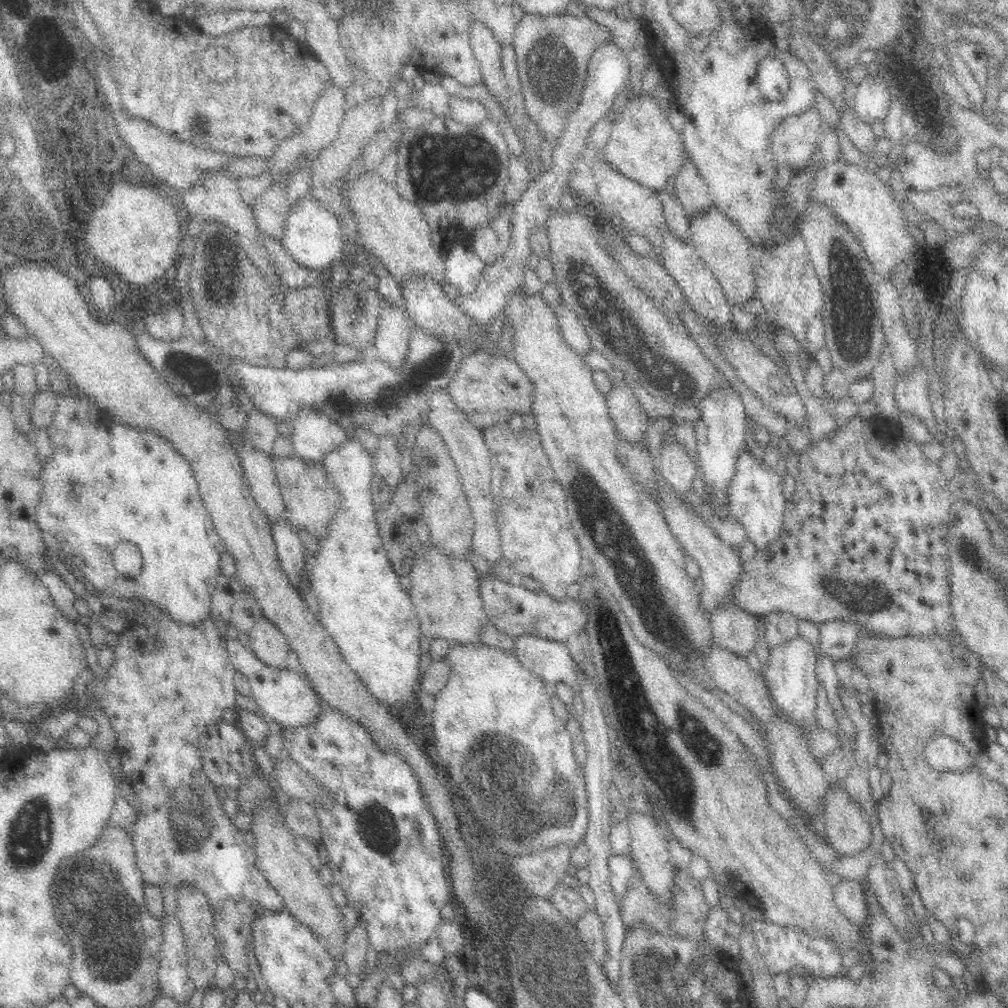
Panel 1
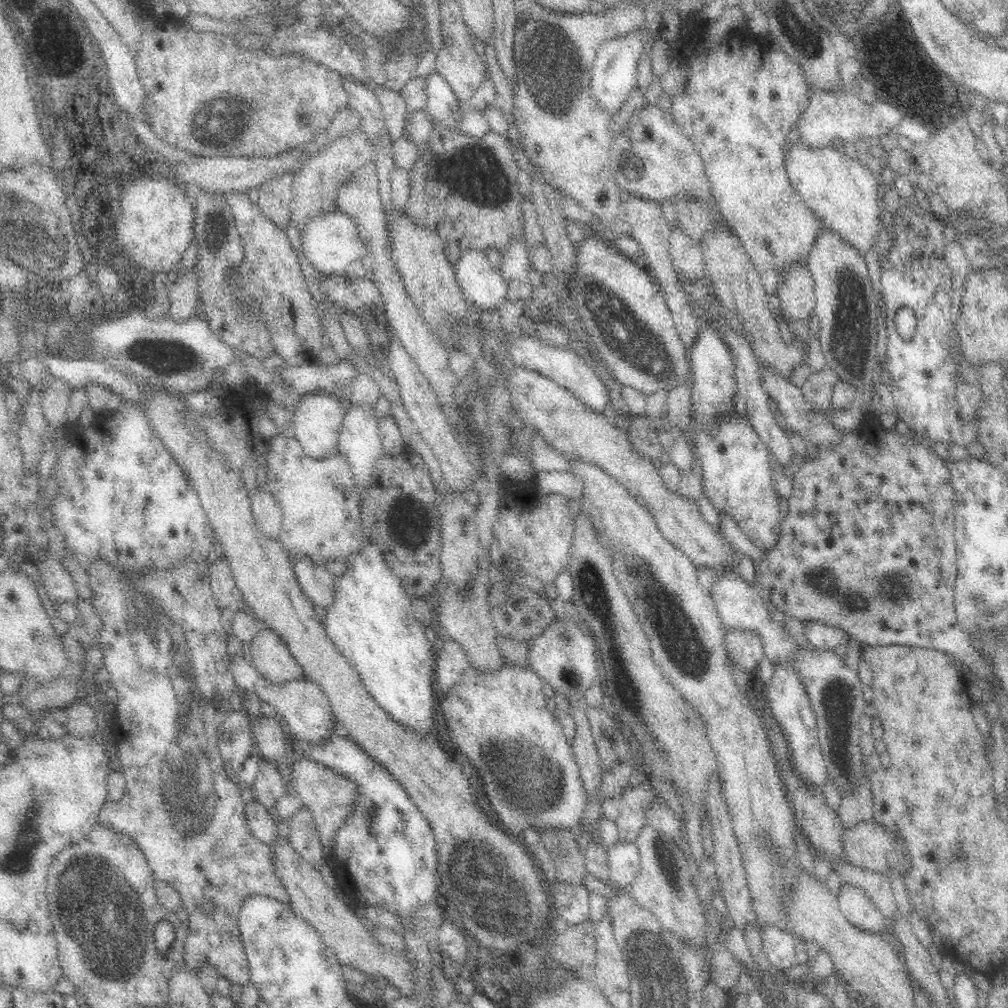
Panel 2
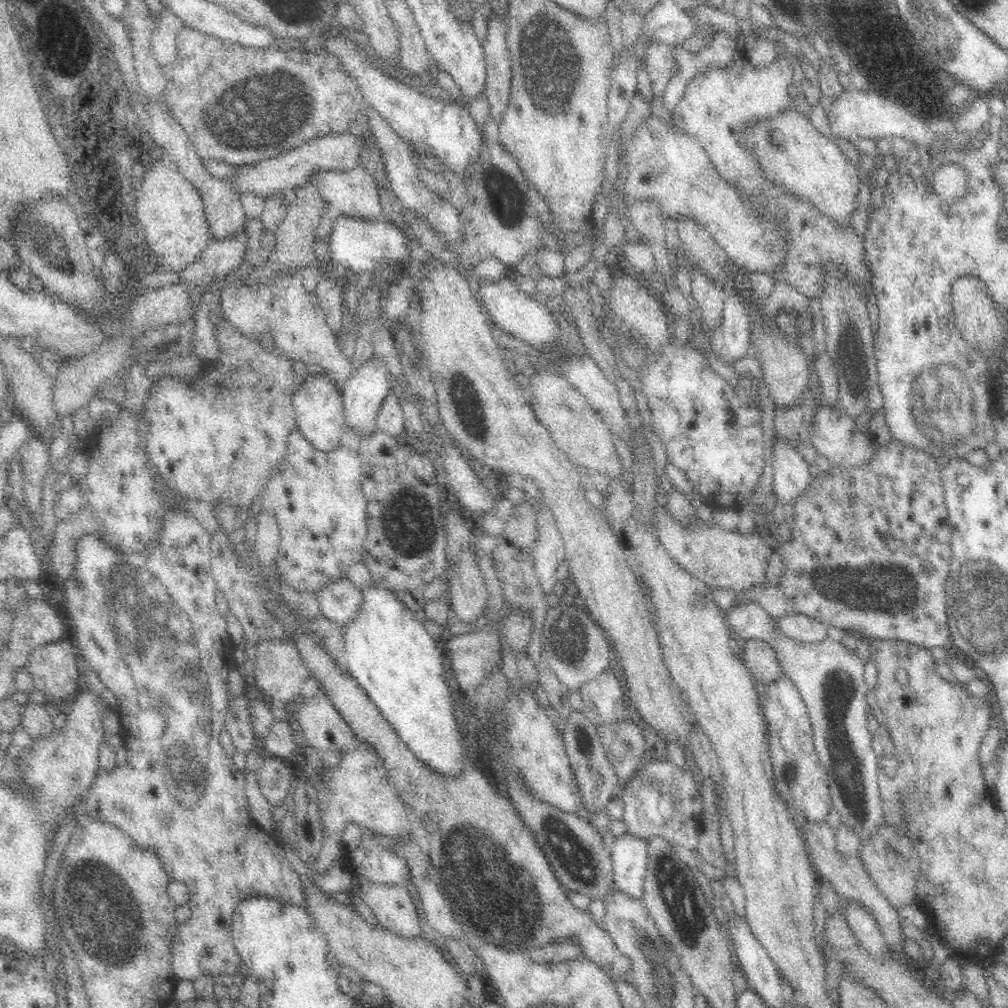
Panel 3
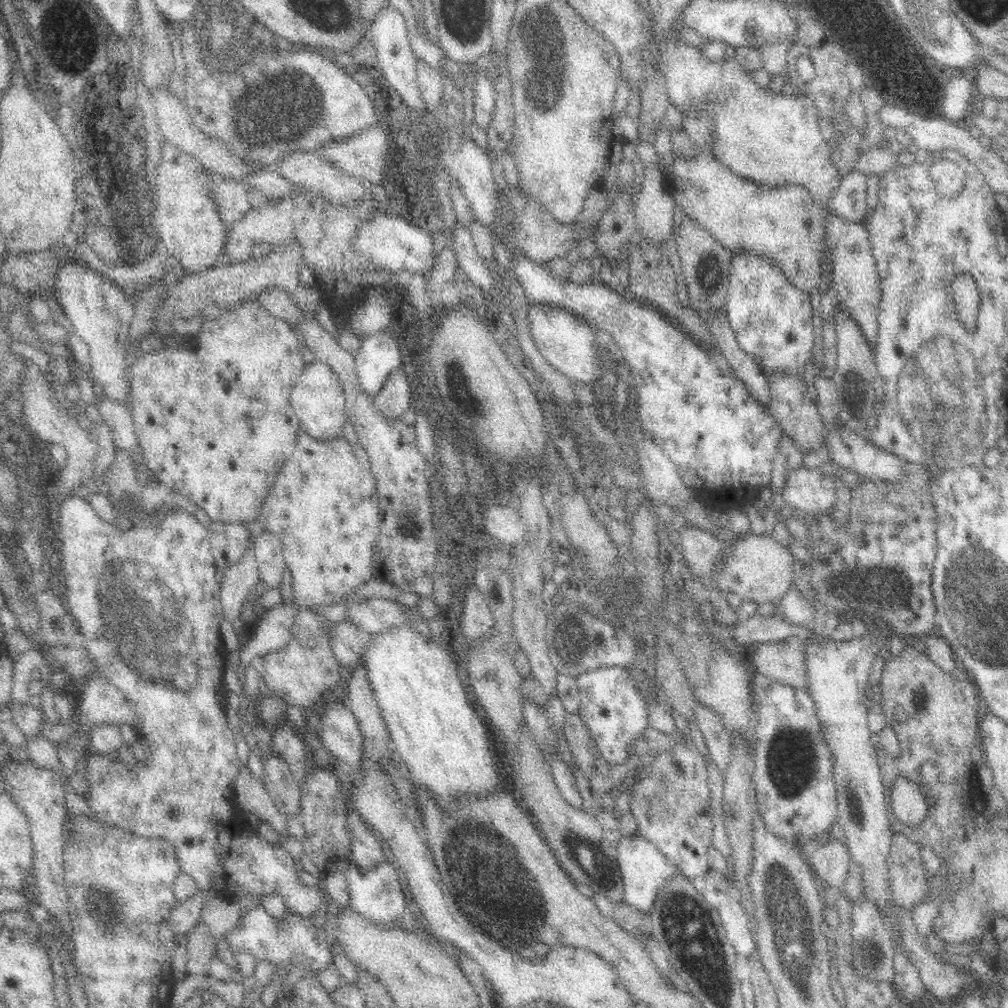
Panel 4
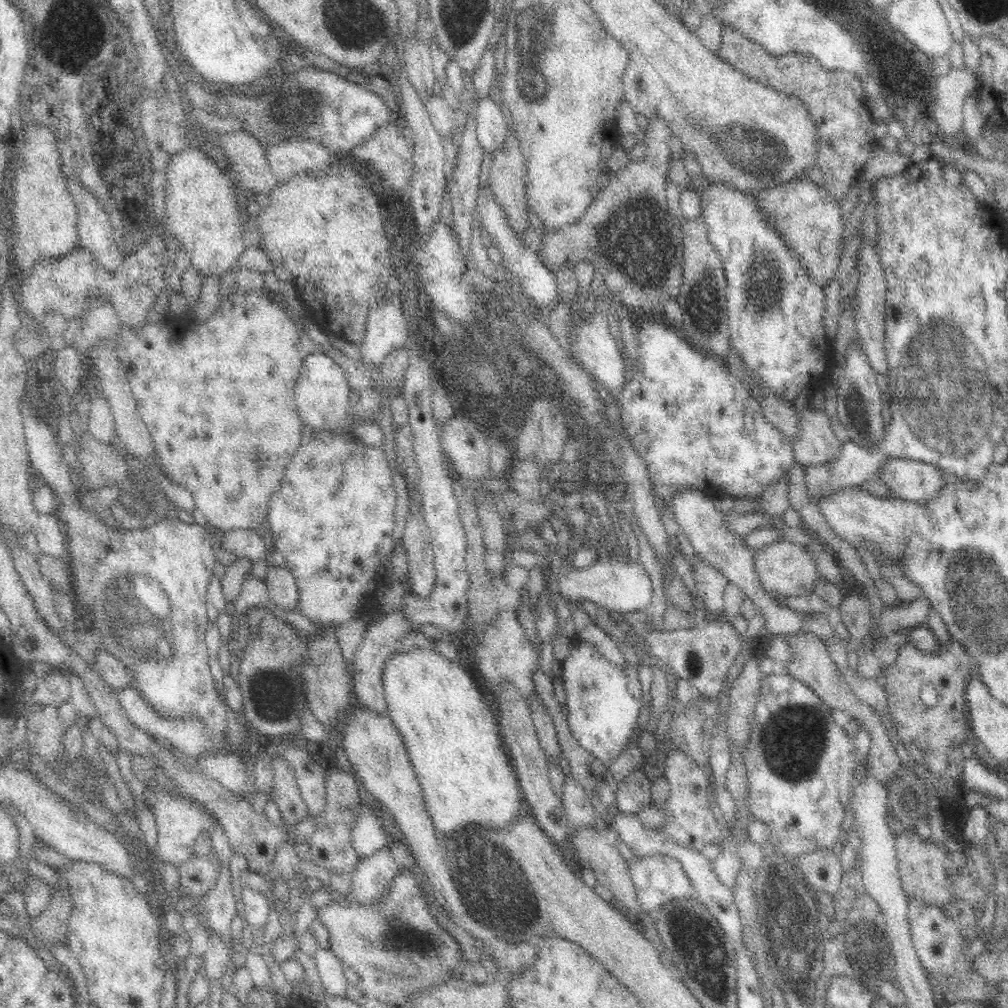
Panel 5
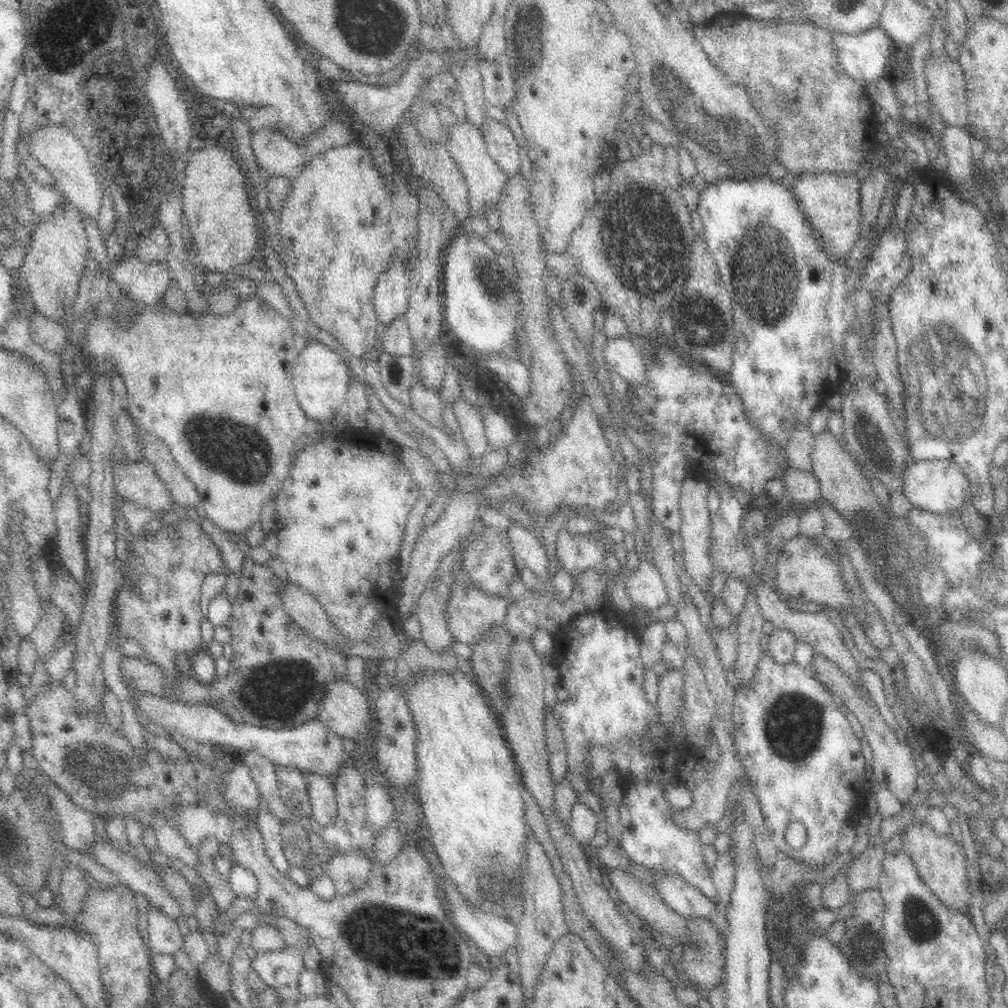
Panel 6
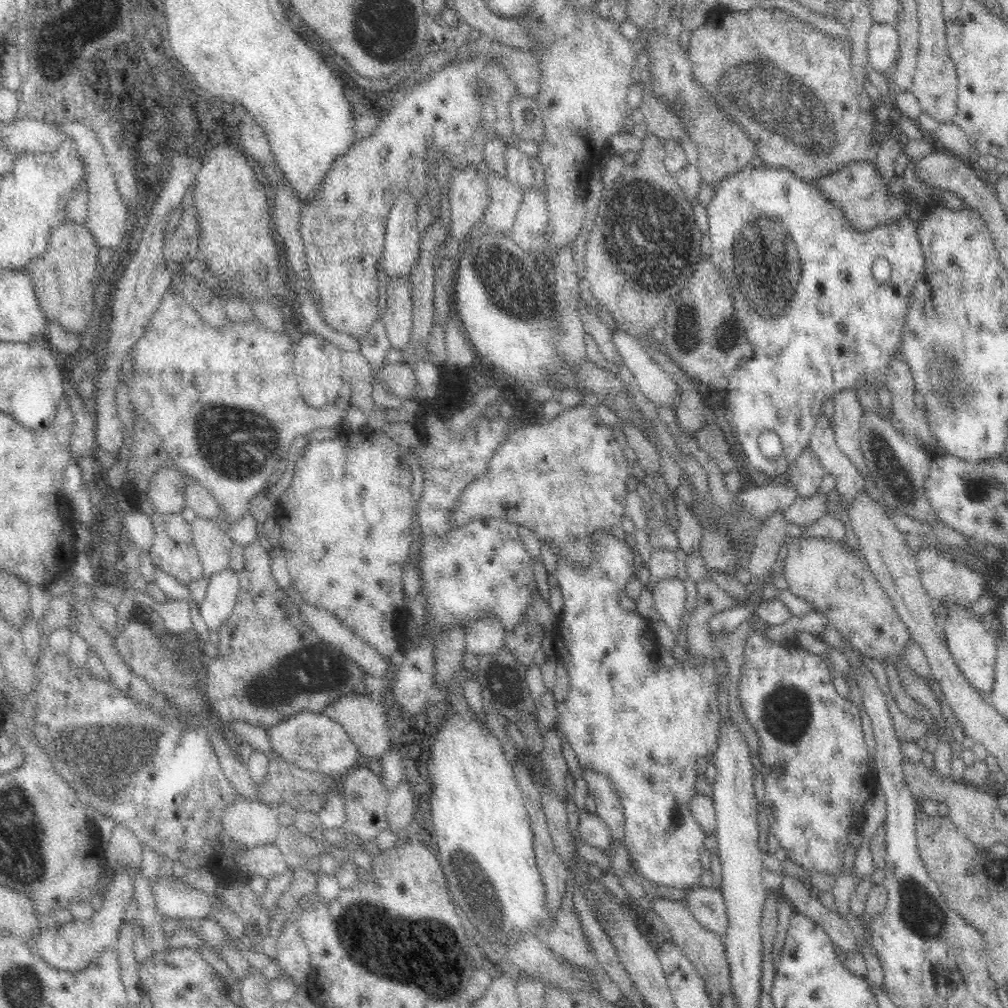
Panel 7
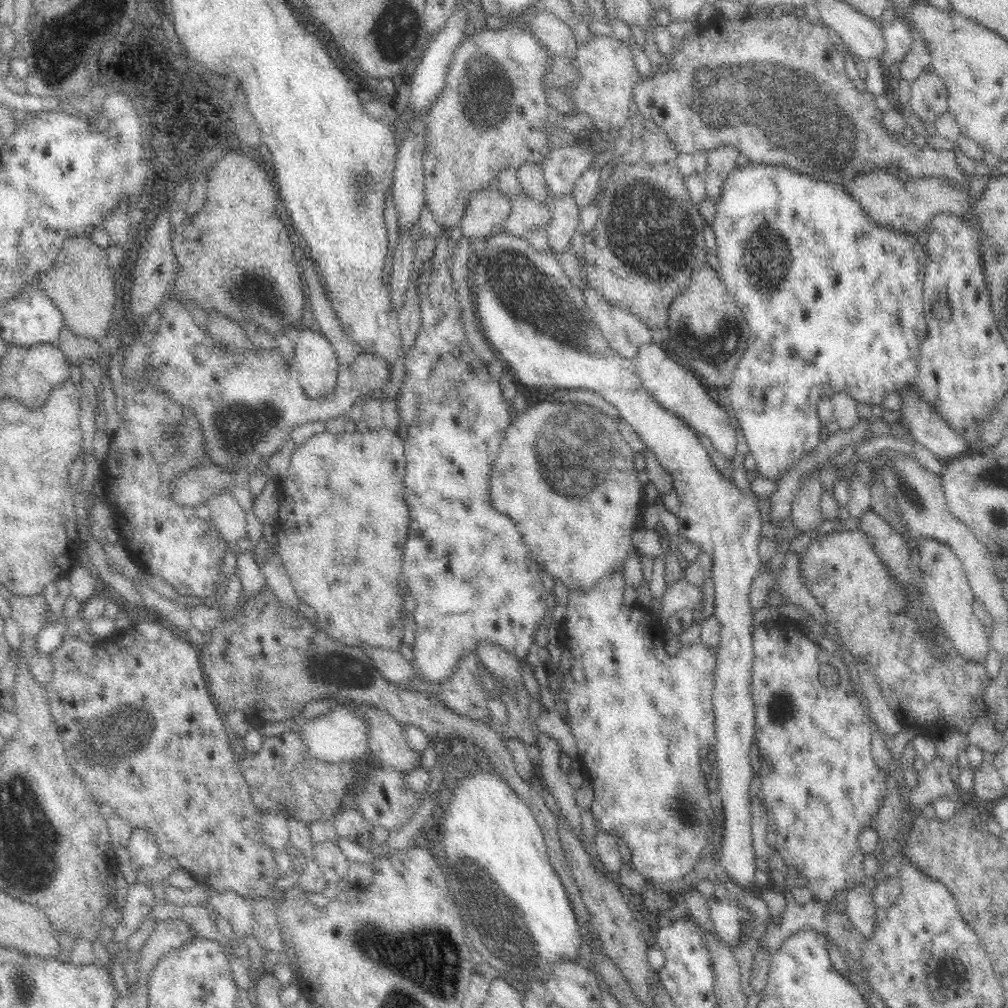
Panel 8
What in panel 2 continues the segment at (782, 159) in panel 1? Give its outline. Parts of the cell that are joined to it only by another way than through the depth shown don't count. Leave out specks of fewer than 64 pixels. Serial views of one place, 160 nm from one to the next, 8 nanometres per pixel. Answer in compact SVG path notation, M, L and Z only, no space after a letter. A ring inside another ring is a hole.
M812 90L811 99L806 110L800 115L796 126L799 142L810 149L830 146L830 140L855 140L879 138L884 141L892 126L898 127L902 114L892 104L876 101L866 105L860 101L856 91L844 90L841 93L829 93Z

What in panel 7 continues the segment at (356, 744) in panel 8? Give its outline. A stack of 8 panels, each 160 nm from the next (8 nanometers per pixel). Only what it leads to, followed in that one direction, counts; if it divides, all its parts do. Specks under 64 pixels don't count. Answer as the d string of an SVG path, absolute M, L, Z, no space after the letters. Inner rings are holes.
M309 710L295 714L292 718L266 729L270 750L284 761L296 767L319 772L320 774L340 779L352 768L363 763L352 739L342 726L320 713Z

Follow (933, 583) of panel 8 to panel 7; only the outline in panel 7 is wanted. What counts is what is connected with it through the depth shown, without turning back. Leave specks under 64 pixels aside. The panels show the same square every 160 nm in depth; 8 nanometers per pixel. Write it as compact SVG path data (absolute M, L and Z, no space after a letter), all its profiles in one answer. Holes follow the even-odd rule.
M958 605L949 612L942 629L956 667L960 669L968 684L982 699L990 700L995 683L996 658L998 658L995 637L976 617L970 615L965 607Z

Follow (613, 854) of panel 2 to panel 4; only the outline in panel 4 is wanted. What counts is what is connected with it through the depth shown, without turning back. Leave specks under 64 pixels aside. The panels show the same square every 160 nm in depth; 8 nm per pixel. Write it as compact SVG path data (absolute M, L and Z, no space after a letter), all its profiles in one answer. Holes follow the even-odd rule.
M639 835L623 837L614 847L617 850L617 864L623 881L623 900L632 908L647 913L653 906L658 888L675 874L676 866L669 862L656 846Z

